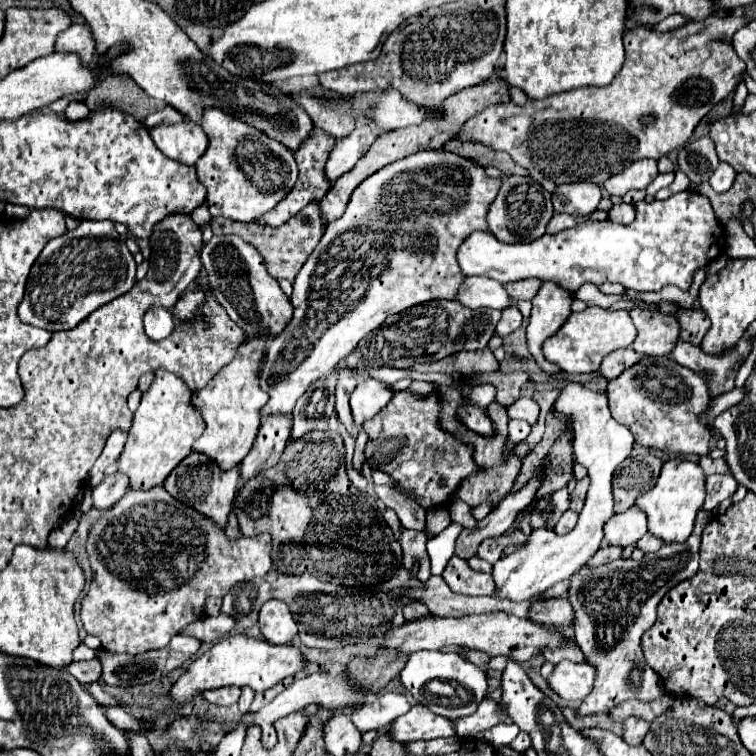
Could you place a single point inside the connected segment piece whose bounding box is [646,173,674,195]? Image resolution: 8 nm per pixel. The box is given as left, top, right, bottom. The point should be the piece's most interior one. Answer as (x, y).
(661, 181)

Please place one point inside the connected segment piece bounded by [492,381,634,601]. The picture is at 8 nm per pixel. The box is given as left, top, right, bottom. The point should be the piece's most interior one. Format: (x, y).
(600, 444)

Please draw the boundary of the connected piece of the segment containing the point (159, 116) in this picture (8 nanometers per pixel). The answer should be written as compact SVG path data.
M162 109L162 111L156 111L156 113L152 113L152 115L148 115L142 123L144 123L144 127L146 129L152 129L152 125L156 127L158 123L178 123L178 121L182 121L184 117L180 117L178 113L174 113L172 109Z

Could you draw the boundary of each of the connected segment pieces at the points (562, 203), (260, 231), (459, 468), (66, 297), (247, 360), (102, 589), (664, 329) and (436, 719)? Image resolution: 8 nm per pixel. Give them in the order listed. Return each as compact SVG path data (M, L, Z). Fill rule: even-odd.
M570 183L558 185L552 193L552 205L556 213L568 215L590 215L598 209L602 191L592 183Z
M320 201L308 203L298 215L290 217L284 225L280 227L270 227L270 225L236 225L234 221L228 219L212 219L212 233L214 235L238 235L246 243L254 245L256 251L264 257L268 275L274 279L288 279L294 281L296 273L302 269L306 263L308 255L314 251L314 247L320 243L324 235L324 221L322 221L322 211L320 211Z
M406 389L394 393L388 405L376 417L372 417L362 425L362 429L368 433L366 459L380 471L388 473L398 483L398 487L410 493L410 497L424 509L432 509L440 505L448 507L462 481L480 471L480 467L474 463L474 447L466 445L464 441L458 441L452 433L442 429L440 411L442 411L442 401L436 393L430 393L428 397L418 397Z
M80 221L74 231L50 239L30 269L18 317L50 333L72 329L98 307L136 285L136 263L110 221Z
M252 337L248 343L240 345L236 359L228 363L204 389L194 393L192 397L192 407L198 411L206 425L202 437L194 443L192 449L206 455L222 471L238 467L252 449L256 429L260 425L260 409L268 403L268 393L264 393L258 385L264 351L264 339Z
M156 487L156 489L150 489L150 491L128 491L116 507L112 507L110 511L106 511L100 521L90 529L90 535L88 535L88 543L86 543L86 549L90 553L90 567L92 567L92 583L88 587L88 593L86 597L82 599L82 609L80 609L80 619L82 619L82 625L84 629L90 633L90 635L96 635L100 637L102 641L102 647L108 649L108 651L114 651L114 653L130 653L130 655L138 655L138 653L144 653L144 651L152 651L152 649L160 649L164 645L168 645L168 641L180 633L182 627L186 627L188 623L200 619L204 615L204 599L206 597L224 597L224 593L228 593L228 589L240 581L250 581L254 577L260 577L260 575L266 575L270 569L272 569L272 561L270 561L270 551L272 551L272 545L270 545L270 537L268 535L256 535L256 537L242 537L240 541L226 541L224 537L224 531L222 529L216 529L216 525L212 525L206 517L200 517L200 513L196 513L194 509L188 509L184 503L176 501L174 497L170 497L166 493L164 487Z
M630 309L630 317L638 329L634 351L650 357L670 355L680 339L680 325L674 317L650 309Z
M414 705L406 715L398 717L392 723L392 739L396 741L420 741L434 737L450 737L456 735L454 727L446 717L434 715L432 711Z

